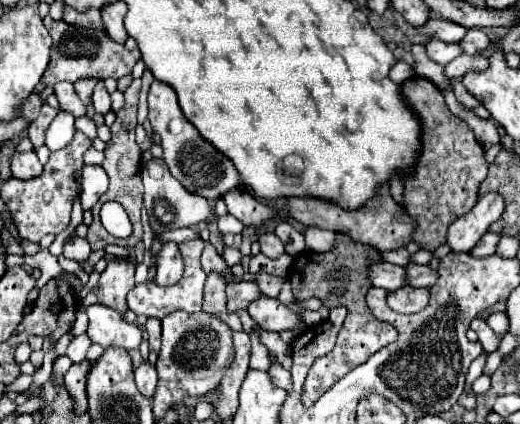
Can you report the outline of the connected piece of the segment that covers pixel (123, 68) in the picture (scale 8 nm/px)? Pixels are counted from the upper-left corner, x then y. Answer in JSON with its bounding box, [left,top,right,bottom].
[42,17,140,85]

